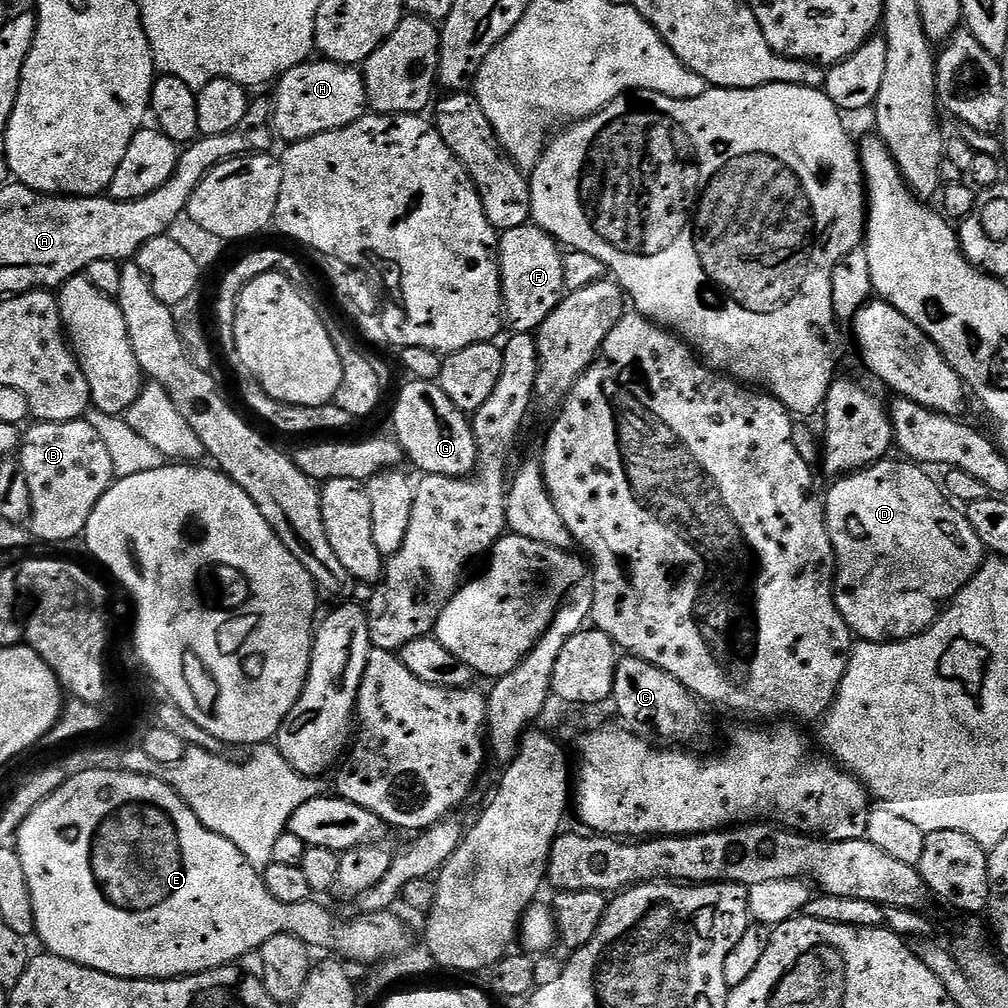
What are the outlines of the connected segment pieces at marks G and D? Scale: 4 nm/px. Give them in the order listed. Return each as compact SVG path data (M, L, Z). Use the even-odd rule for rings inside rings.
M409 379L409 384L396 396L396 405L392 408L392 428L395 440L404 449L405 457L416 468L421 468L421 473L430 476L447 476L449 478L464 478L476 467L476 439L472 433L469 417L440 389L436 380Z
M885 458L867 467L861 468L851 474L844 474L835 481L837 483L826 492L826 515L828 518L828 533L832 539L832 548L836 552L836 574L834 577L834 591L836 593L836 605L857 637L865 640L883 641L885 638L903 638L915 636L916 633L924 631L940 615L946 602L951 601L956 593L970 583L980 570L980 565L985 563L986 549L980 541L980 535L974 530L974 526L968 521L967 515L955 508L953 501L927 476L923 467L909 462L907 459L892 460Z

